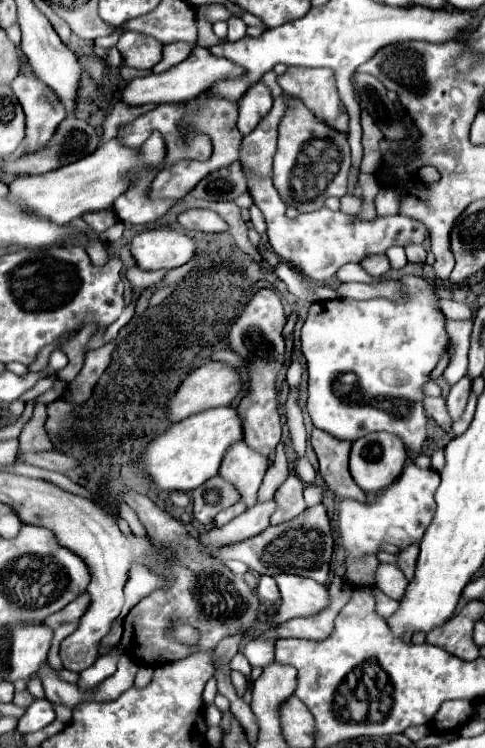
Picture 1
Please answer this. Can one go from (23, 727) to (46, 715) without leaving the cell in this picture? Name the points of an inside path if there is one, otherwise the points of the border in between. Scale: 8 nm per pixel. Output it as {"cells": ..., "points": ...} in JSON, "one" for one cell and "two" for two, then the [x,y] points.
{"cells":"one","points":[[33,719]]}

